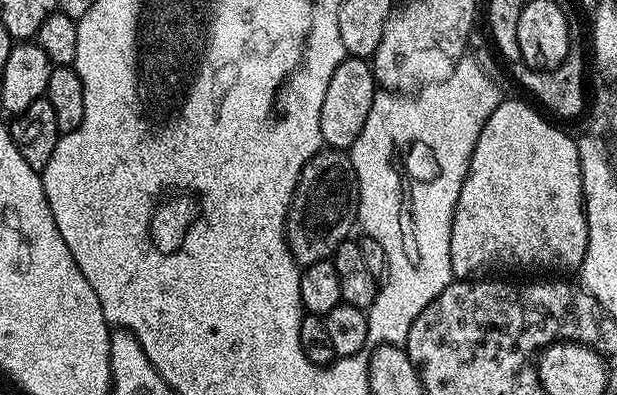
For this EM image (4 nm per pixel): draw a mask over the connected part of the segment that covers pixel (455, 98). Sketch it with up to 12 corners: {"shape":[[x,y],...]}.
{"shape":[[470,56],[383,88],[349,149],[386,268],[370,343],[454,281],[453,210],[503,94]]}

